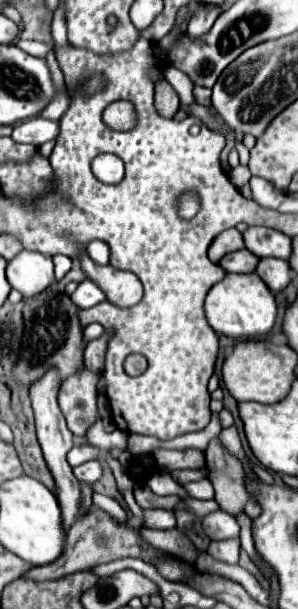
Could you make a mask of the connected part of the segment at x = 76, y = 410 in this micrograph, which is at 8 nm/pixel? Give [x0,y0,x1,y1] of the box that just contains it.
[58,372,98,436]

